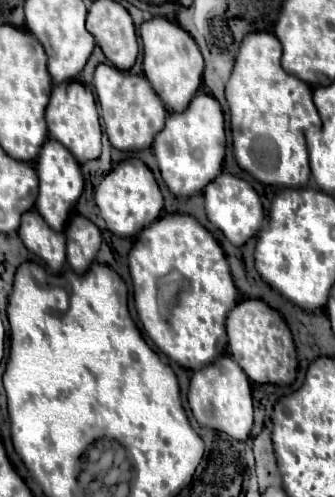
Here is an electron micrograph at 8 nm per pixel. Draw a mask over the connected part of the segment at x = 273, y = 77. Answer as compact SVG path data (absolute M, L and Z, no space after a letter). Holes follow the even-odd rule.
M255 32L243 38L231 78L225 84L225 100L229 104L233 154L239 168L267 186L305 186L311 174L305 128L319 124L319 114L311 100L311 88L281 68L281 44L273 34ZM261 138L271 140L279 150L277 166L271 170L265 170L253 152L253 142Z

